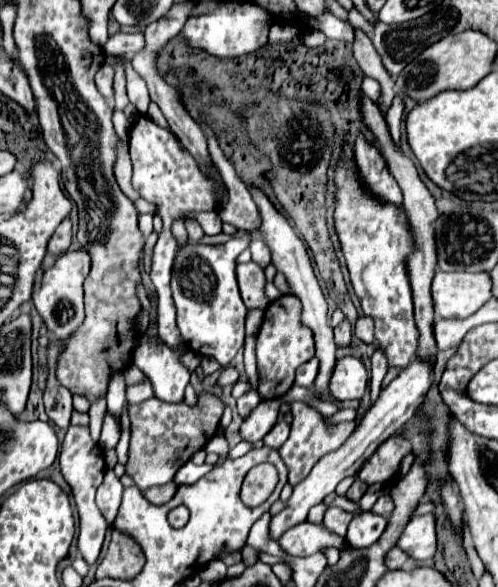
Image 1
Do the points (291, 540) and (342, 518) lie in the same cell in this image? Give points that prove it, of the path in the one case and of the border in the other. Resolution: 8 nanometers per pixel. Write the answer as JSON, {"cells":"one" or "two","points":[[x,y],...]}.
{"cells":"two","points":[[323,523],[329,530],[331,530],[331,532],[335,532],[335,534],[344,537]]}

